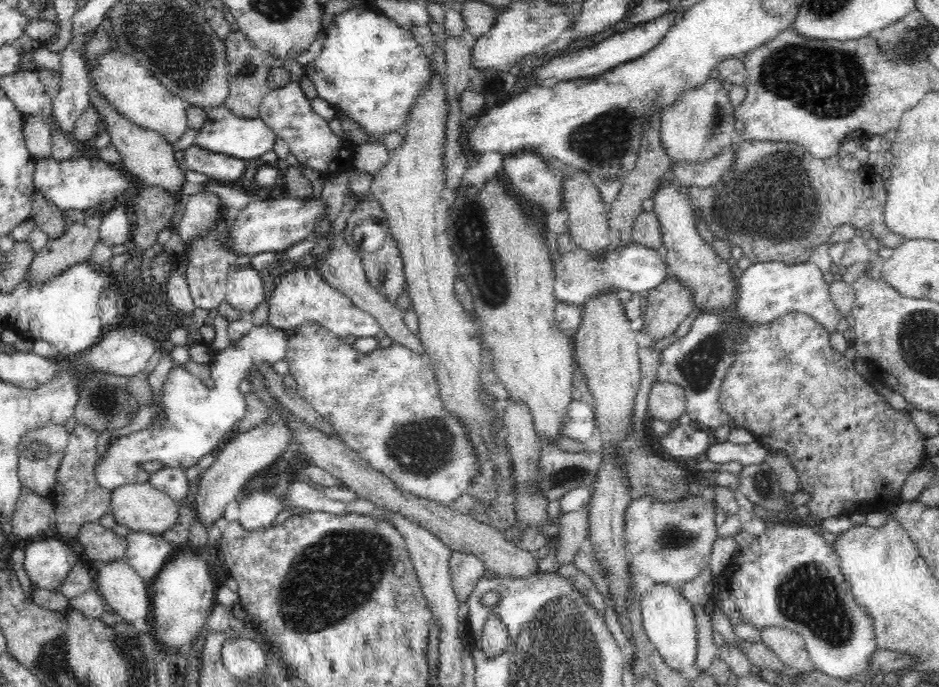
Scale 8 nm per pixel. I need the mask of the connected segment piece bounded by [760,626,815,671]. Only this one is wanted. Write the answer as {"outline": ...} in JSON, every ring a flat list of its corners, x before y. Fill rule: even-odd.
{"outline":[[766,626,760,628,761,640,766,643,786,666,796,670,810,671,815,666,807,652,803,638,786,627]]}

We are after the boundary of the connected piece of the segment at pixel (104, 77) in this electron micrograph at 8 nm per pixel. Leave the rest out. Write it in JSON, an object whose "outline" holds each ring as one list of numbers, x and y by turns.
{"outline":[[114,50,104,52,95,57,88,74,94,91,107,102,107,106,114,108,119,116,126,117,135,125,160,133,171,145,176,143,189,127,186,116,188,103,168,91,134,56]]}

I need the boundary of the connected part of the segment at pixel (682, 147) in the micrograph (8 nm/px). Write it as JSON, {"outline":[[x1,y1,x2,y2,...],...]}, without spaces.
{"outline":[[704,80,694,88,684,89,662,110,660,139,662,149,669,158,669,172,672,172,671,168,682,159,703,161,731,146,732,138,737,133,734,125,737,118,736,107,727,100,727,94,718,80]]}

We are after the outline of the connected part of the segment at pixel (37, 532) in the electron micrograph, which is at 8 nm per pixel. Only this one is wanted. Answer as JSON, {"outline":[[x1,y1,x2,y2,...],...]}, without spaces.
{"outline":[[23,488,11,524,12,534,24,541,44,537,53,521,55,507,49,497,42,497]]}

